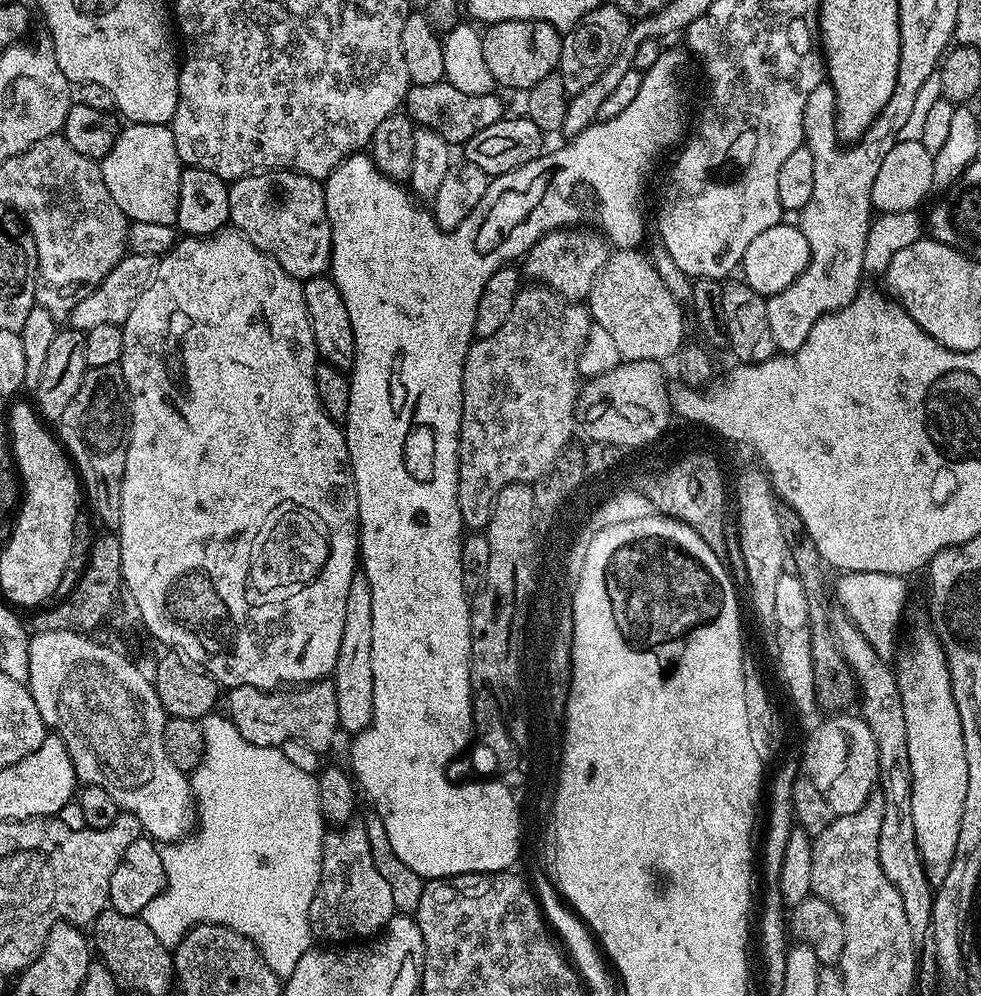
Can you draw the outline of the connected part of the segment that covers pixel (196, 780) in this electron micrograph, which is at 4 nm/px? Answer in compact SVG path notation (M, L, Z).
M209 714L199 721L204 739L204 757L200 760L200 765L192 769L190 773L192 799L198 821L198 827L194 832L196 844L173 842L161 851L160 857L164 863L164 873L168 876L168 883L160 896L154 898L154 902L150 902L150 906L144 908L142 918L146 922L146 926L150 926L154 938L158 938L158 942L162 942L162 946L166 946L169 950L175 949L182 937L196 924L221 924L227 928L233 928L247 940L253 940L257 950L262 954L266 966L270 966L270 970L276 976L286 978L290 974L294 974L294 966L298 966L298 958L302 958L302 954L308 952L314 940L309 926L310 902L318 890L318 882L322 874L322 850L324 849L326 831L326 821L318 806L318 782L313 773L294 766L280 748L254 746L250 742L246 742L246 738L242 738L242 734L238 734L238 730L232 725L232 721L228 719L227 715L216 715Z

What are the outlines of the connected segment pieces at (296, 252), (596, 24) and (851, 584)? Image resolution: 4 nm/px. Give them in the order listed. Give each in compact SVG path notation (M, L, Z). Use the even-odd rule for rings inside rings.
M261 170L231 181L228 197L231 227L244 235L255 248L276 260L286 274L303 282L311 276L323 276L329 271L332 263L332 227L326 214L326 198L321 181L291 170Z
M601 2L563 37L558 74L564 79L569 97L585 90L586 86L598 78L598 74L602 74L602 70L606 70L608 63L622 50L629 27L630 17L626 13L610 2Z
M846 572L836 584L836 600L843 612L856 628L874 646L883 660L891 661L898 652L896 635L900 632L900 607L908 596L909 581L903 576L878 574L877 572Z

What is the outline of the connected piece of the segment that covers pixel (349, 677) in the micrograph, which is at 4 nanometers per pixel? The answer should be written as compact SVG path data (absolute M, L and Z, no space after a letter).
M362 574L353 576L346 593L346 618L342 621L342 644L338 646L338 662L331 674L331 682L338 694L338 722L346 733L364 731L372 722L374 712L374 602L372 587Z

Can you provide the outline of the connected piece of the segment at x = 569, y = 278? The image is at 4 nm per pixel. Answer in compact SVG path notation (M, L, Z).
M575 227L559 228L557 232L547 232L532 247L530 255L523 261L522 272L525 277L533 276L537 285L557 292L564 300L584 302L598 274L606 266L609 255L610 245L603 235L592 230L577 230Z

